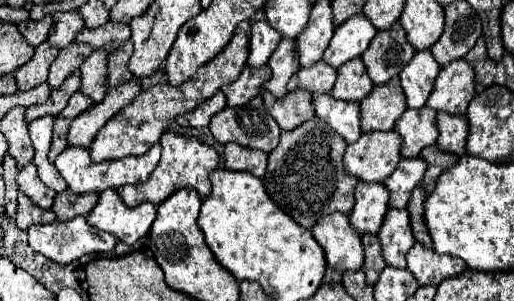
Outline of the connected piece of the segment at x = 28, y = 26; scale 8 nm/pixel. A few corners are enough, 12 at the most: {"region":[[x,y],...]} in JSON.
{"region":[[53,16],[19,24],[23,38],[37,46],[47,40]]}

